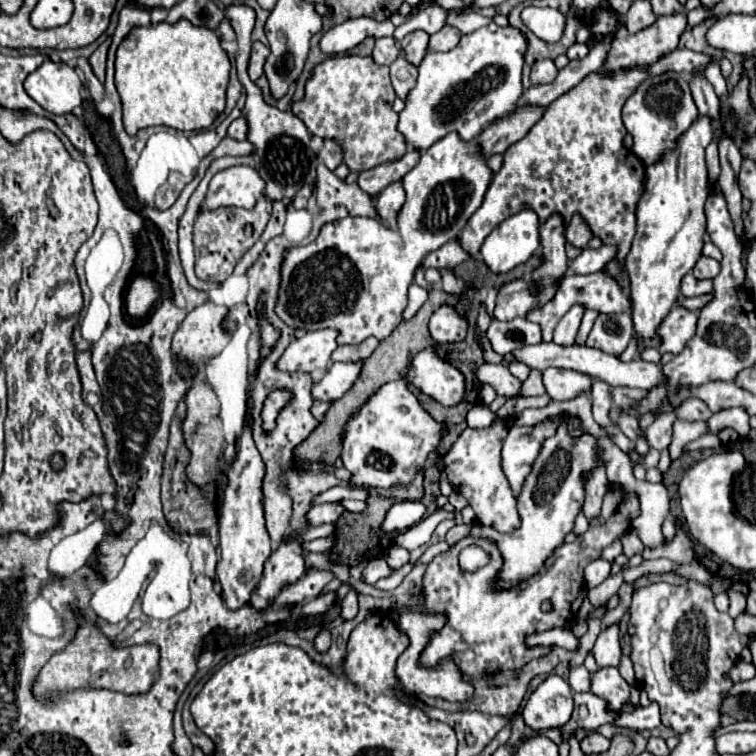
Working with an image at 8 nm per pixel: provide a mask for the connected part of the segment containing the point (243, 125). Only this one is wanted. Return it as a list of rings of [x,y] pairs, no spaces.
[[[245,117],[235,119],[235,121],[229,125],[227,135],[229,135],[229,137],[233,137],[233,139],[237,139],[237,141],[247,139],[247,121],[245,121]]]

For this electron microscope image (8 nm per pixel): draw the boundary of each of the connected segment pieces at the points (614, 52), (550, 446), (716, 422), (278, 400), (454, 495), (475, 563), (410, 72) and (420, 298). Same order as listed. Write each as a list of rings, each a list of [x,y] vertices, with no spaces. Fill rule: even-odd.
[[[673,13],[657,17],[651,27],[637,35],[623,37],[623,26],[617,29],[603,69],[587,75],[575,89],[555,99],[541,121],[505,151],[505,163],[495,173],[483,205],[459,237],[469,255],[479,253],[487,233],[507,219],[509,213],[531,207],[541,221],[553,213],[561,213],[565,223],[569,223],[573,213],[581,213],[603,243],[619,247],[617,261],[625,263],[635,237],[635,207],[643,193],[645,165],[623,145],[627,129],[621,119],[621,109],[647,77],[643,63],[657,61],[661,55],[675,51],[685,27],[687,15]]]
[[[557,417],[555,421],[559,423],[557,435],[549,437],[543,443],[543,449],[533,463],[533,471],[527,477],[521,495],[517,497],[519,513],[523,513],[521,527],[513,533],[497,533],[495,529],[481,527],[477,523],[471,531],[471,535],[481,535],[497,541],[503,553],[503,569],[497,581],[499,587],[511,587],[517,585],[521,579],[535,575],[545,565],[545,559],[565,541],[565,535],[573,529],[575,517],[583,507],[585,487],[581,473],[599,465],[595,455],[599,451],[595,437],[585,433],[583,437],[573,439],[567,435],[567,423],[561,417]]]
[[[735,407],[735,409],[723,409],[723,411],[715,413],[707,423],[709,423],[709,429],[713,433],[717,433],[717,431],[721,431],[725,427],[731,427],[741,437],[745,437],[751,431],[751,427],[749,427],[749,413],[745,409],[739,409],[739,407]]]
[[[273,391],[267,401],[265,401],[265,407],[263,407],[263,427],[265,431],[271,431],[275,427],[275,417],[277,413],[281,411],[281,407],[285,407],[291,399],[291,393],[289,391]]]
[[[454,490],[448,497],[448,501],[451,505],[454,506],[455,510],[455,519],[454,522],[457,525],[463,523],[463,519],[461,516],[461,510],[467,506],[467,500],[460,494],[460,492]]]
[[[472,545],[463,549],[459,555],[460,567],[468,572],[474,572],[477,569],[488,564],[490,557],[483,549]]]
[[[399,55],[399,59],[391,65],[391,83],[399,99],[403,101],[407,99],[407,93],[415,87],[415,77],[417,77],[417,67],[407,63],[407,59]]]
[[[413,283],[408,290],[408,304],[402,316],[403,320],[409,320],[415,316],[428,298],[428,290]]]

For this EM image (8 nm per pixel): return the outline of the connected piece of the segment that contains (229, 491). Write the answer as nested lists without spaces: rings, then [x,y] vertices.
[[[247,423],[237,439],[235,457],[227,469],[227,485],[223,489],[223,505],[219,513],[219,547],[221,561],[217,565],[217,577],[223,587],[225,605],[229,609],[239,609],[249,603],[253,589],[261,579],[261,569],[265,559],[271,555],[271,541],[267,537],[265,517],[263,517],[263,479],[265,463],[253,443],[251,425]]]

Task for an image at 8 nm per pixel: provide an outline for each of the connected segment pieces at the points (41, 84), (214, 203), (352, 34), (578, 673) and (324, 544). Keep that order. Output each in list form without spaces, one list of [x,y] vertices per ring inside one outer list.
[[[45,59],[25,79],[27,95],[53,115],[71,113],[77,105],[81,105],[81,89],[83,83],[75,69],[63,61],[53,63],[51,59]]]
[[[239,165],[219,171],[207,191],[203,207],[245,207],[253,209],[257,199],[263,195],[265,185],[255,167]]]
[[[353,17],[353,19],[347,19],[347,21],[331,27],[321,37],[319,49],[325,55],[341,55],[341,53],[347,53],[349,49],[353,49],[355,45],[359,45],[369,35],[379,39],[379,37],[393,35],[393,31],[395,31],[395,25],[391,23],[391,19],[377,23],[369,17]]]
[[[579,665],[579,667],[573,667],[571,669],[571,675],[569,675],[569,685],[573,687],[573,691],[587,691],[591,687],[589,683],[589,671],[585,669],[585,665]]]
[[[329,535],[329,537],[323,537],[323,539],[315,539],[315,541],[309,541],[307,545],[303,545],[307,551],[311,553],[329,553],[335,545],[335,535]]]

